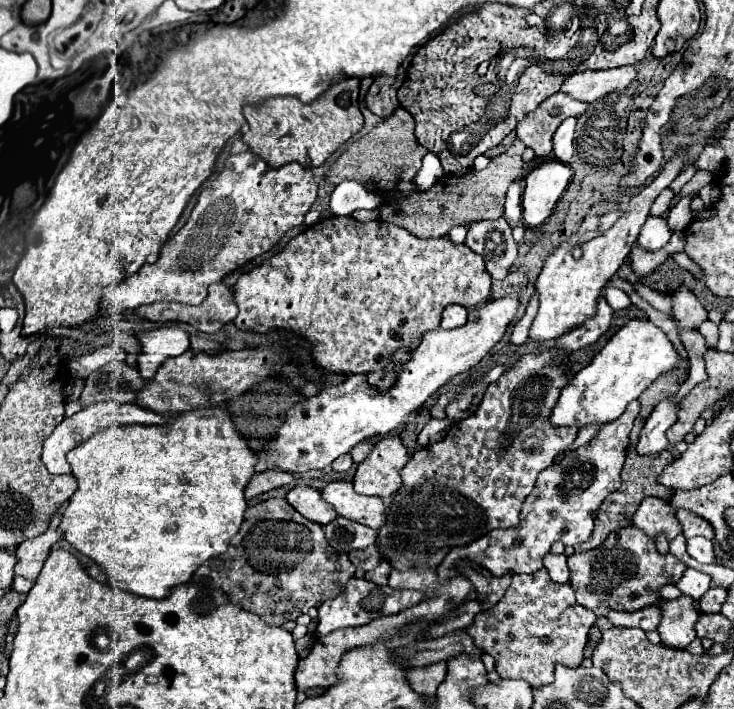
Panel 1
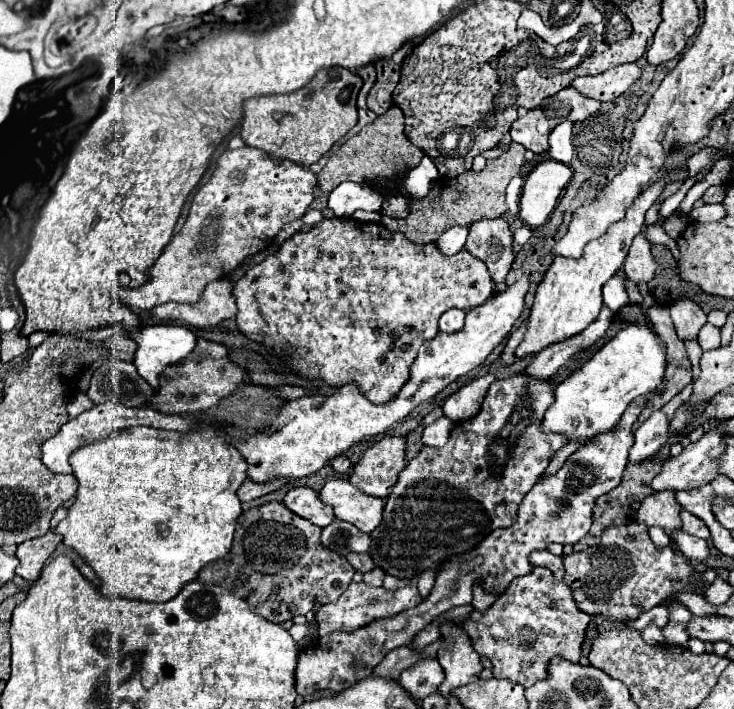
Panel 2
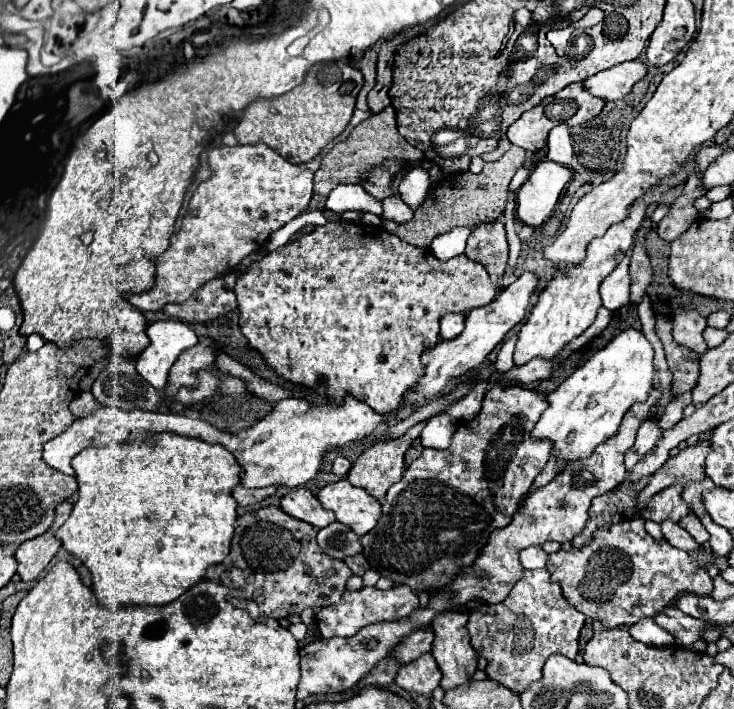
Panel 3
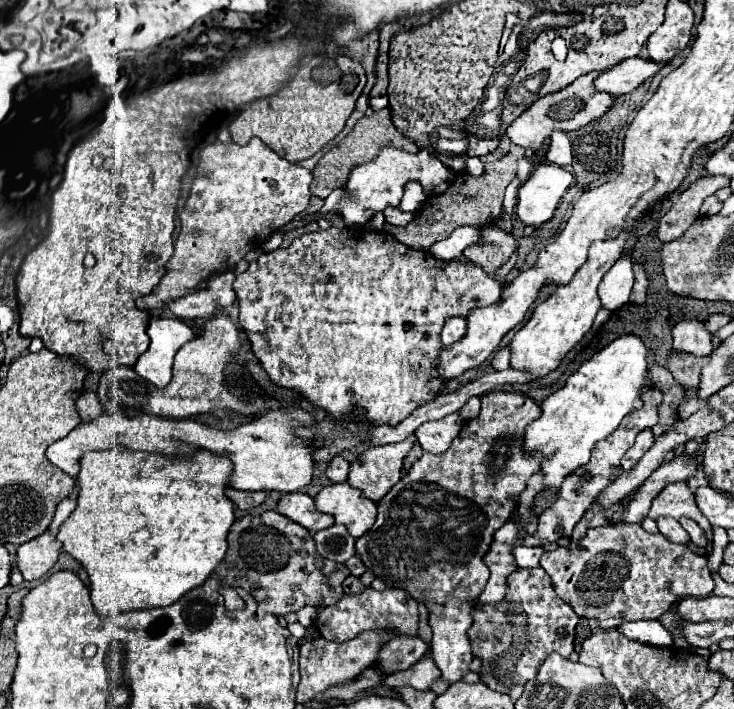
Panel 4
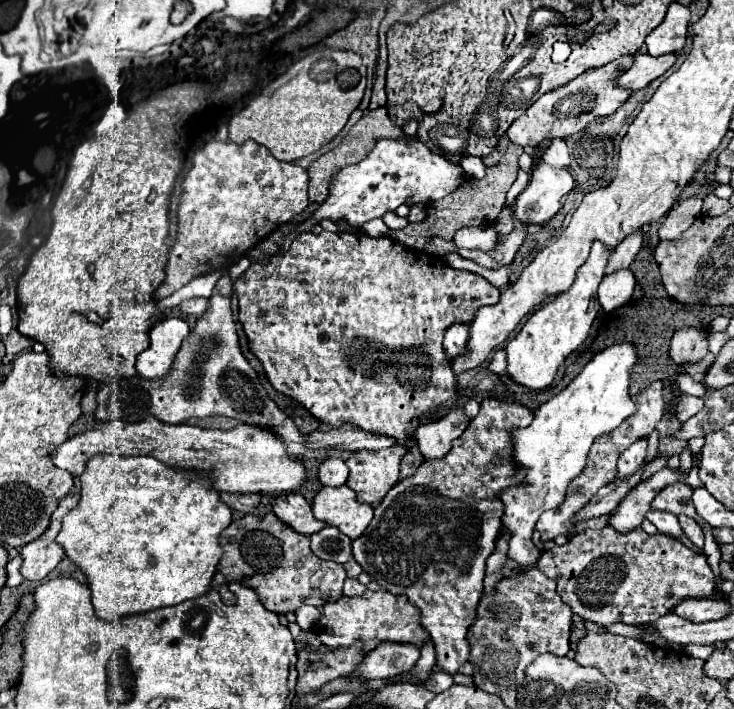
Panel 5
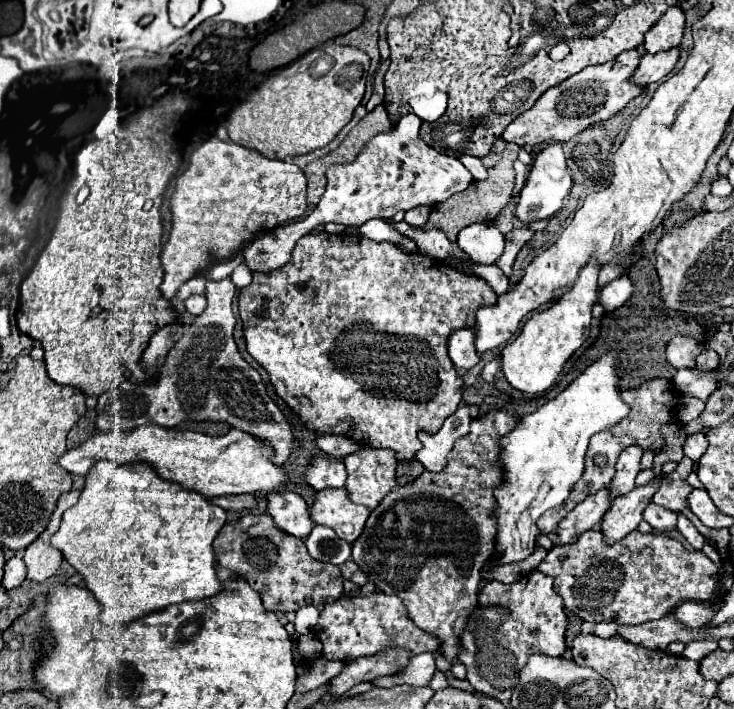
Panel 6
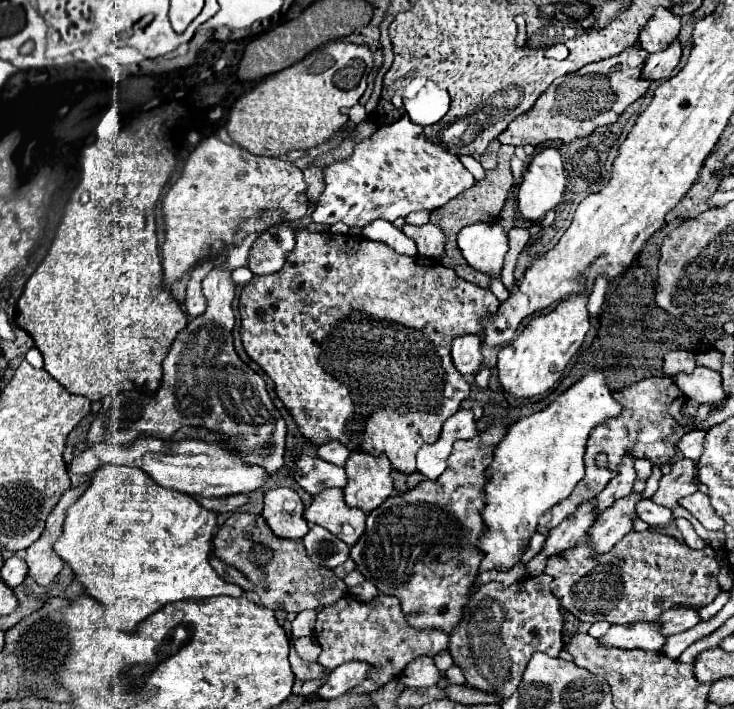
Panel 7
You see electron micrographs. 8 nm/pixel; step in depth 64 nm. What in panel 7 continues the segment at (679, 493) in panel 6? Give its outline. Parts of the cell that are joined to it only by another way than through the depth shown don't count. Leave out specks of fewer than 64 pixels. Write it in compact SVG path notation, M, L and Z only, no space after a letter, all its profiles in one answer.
M686 458L674 462L672 472L660 478L660 488L652 496L652 502L666 506L670 510L676 508L678 498L698 490L698 486L694 486L694 478L696 478L696 462Z

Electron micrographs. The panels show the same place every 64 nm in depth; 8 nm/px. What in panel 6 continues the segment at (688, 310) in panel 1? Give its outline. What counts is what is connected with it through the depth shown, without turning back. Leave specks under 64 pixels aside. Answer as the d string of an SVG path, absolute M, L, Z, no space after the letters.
M676 336L668 348L666 348L666 360L674 368L694 368L696 356L704 350L702 344L698 344L690 336Z

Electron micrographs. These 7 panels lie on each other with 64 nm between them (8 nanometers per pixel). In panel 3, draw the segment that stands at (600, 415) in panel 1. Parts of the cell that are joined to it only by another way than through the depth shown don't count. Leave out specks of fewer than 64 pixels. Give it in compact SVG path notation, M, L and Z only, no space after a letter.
M624 330L622 334L618 334L612 342L608 342L602 350L598 350L590 360L584 362L584 366L580 366L570 378L566 378L554 392L550 392L548 398L548 408L544 410L544 414L540 416L540 420L536 422L534 430L532 430L532 438L540 438L540 440L548 440L552 444L552 456L556 458L556 470L558 474L564 470L564 466L568 466L574 460L580 458L590 458L592 450L604 442L606 438L610 438L612 434L616 434L622 416L636 404L636 402L644 402L648 398L648 392L654 388L652 378L654 378L654 350L652 344L646 340L646 336L640 330Z

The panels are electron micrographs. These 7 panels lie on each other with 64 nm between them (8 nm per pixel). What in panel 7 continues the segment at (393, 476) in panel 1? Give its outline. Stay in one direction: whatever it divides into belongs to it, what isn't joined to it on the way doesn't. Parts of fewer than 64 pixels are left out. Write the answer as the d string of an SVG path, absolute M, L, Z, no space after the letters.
M350 454L346 460L348 484L344 486L344 500L350 508L360 508L366 514L378 508L386 498L392 496L392 466L384 456Z

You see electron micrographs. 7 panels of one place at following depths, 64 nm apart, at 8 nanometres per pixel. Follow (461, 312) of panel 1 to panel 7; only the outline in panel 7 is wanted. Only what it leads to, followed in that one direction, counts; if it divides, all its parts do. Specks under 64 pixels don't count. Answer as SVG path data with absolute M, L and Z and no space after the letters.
M460 336L452 342L452 362L458 368L460 374L470 376L478 372L482 364L482 352L480 352L480 338L478 336Z

